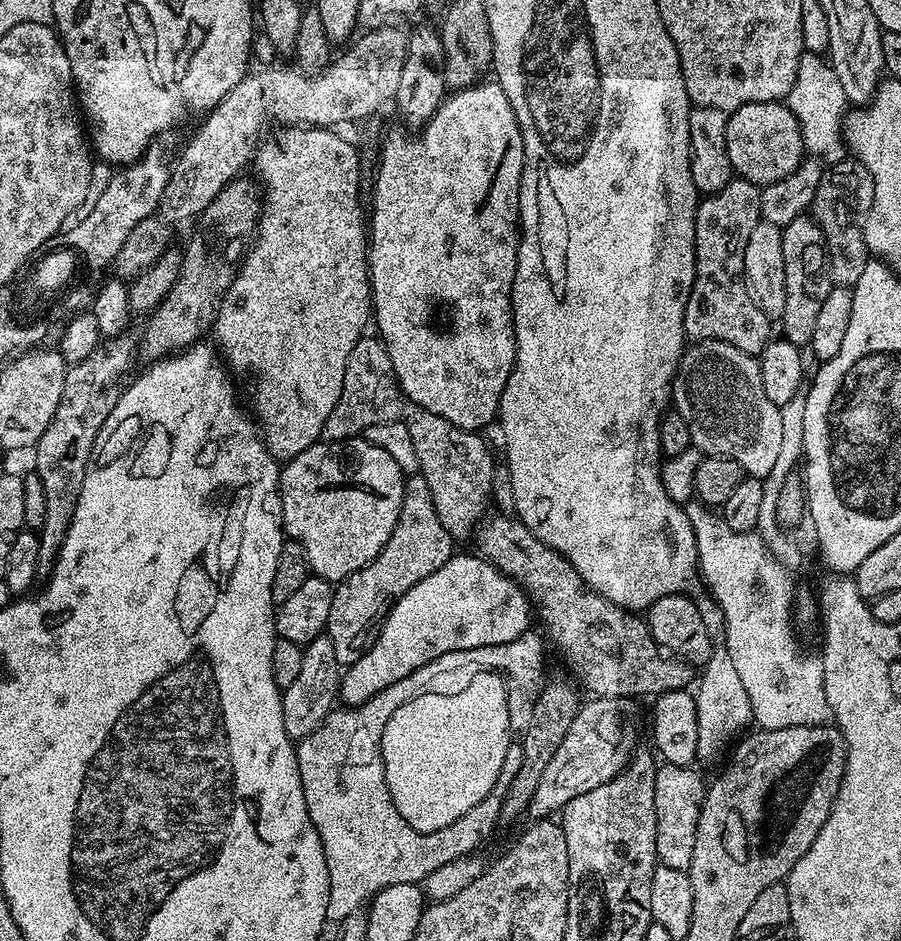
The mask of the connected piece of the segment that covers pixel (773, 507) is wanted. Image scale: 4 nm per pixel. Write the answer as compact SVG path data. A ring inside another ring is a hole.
M801 391L790 398L790 401L781 405L782 431L783 439L781 443L781 451L779 457L772 467L772 472L763 479L763 494L761 501L761 509L758 514L758 522L755 526L755 531L758 536L763 539L764 545L770 550L775 559L788 568L789 571L797 571L804 560L804 550L798 538L798 534L793 527L786 527L779 523L777 518L778 500L781 498L782 488L788 479L793 475L793 468L801 461L804 449L805 430L803 429L803 419L806 416L806 396L805 391Z

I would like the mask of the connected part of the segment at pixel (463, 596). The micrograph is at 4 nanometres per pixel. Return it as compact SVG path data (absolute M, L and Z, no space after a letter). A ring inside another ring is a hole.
M453 554L446 566L438 566L434 574L422 578L418 586L410 586L410 590L406 590L406 594L396 600L396 605L388 611L388 617L385 618L378 638L370 646L370 650L366 650L366 654L362 654L358 662L343 669L339 699L344 700L343 703L348 706L364 704L371 696L385 690L386 686L401 681L408 674L413 674L420 667L440 658L442 654L512 642L533 627L532 620L534 624L534 605L515 580L509 578L505 572L498 571L479 554Z

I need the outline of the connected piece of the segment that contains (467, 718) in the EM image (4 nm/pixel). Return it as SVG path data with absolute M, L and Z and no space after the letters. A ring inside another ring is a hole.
M479 669L476 680L456 698L420 698L390 716L381 740L383 770L395 809L414 830L434 833L457 821L493 789L512 746L507 683L501 673Z

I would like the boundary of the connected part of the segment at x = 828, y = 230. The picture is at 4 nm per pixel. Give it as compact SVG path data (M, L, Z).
M848 162L831 165L822 174L822 182L818 182L818 190L814 190L814 198L810 215L822 230L824 244L828 254L828 273L832 275L832 283L836 286L851 286L862 278L862 270L866 270L870 253L866 246L864 229L852 217L852 168Z

